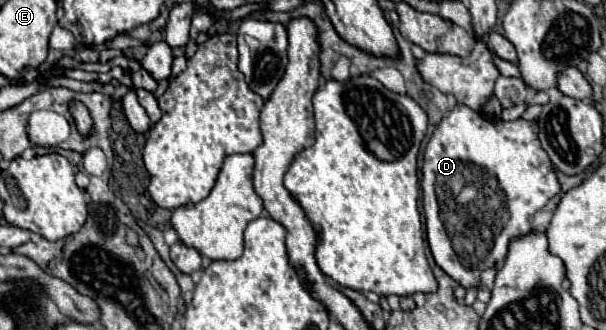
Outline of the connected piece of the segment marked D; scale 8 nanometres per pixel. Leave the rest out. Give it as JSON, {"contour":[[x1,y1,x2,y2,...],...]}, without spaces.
{"contour":[[457,104,435,128,427,148,425,148,425,158,423,158,423,180,421,180,421,188,423,188,423,208,425,208,425,224,427,224,427,242,431,248,431,254,437,262,437,266,447,272,455,282,459,282,461,286,469,288,469,286,477,286,479,284,479,276,483,270,497,266,505,260,507,252,509,252,509,244,513,238,521,238,525,234,531,232,531,222,537,210,541,210,555,194,561,192,557,174,555,174,555,166,549,160,547,152,541,148,539,138,537,138,537,122,529,122,529,120,513,120,513,122,505,122,505,120,493,120,489,116,485,116,483,112,475,112,465,104]]}

